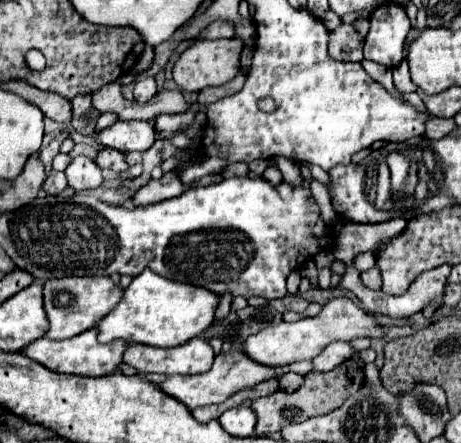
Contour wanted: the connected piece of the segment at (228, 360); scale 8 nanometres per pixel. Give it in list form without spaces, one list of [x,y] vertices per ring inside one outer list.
[[[232,350],[228,354],[218,354],[214,360],[214,366],[206,374],[196,374],[196,376],[166,376],[166,380],[160,384],[160,390],[178,402],[182,402],[188,410],[194,410],[198,406],[208,406],[208,404],[220,404],[232,394],[236,394],[242,388],[250,388],[262,380],[268,380],[272,376],[282,376],[288,372],[288,368],[266,368],[262,364],[254,364],[242,350]]]

